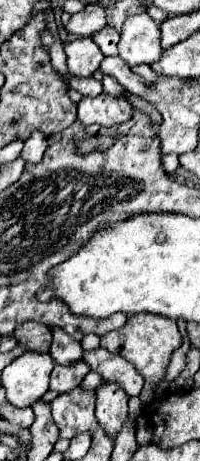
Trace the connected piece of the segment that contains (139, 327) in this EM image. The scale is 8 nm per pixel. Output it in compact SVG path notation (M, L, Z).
M134 315L128 317L126 325L118 331L112 331L100 339L100 347L108 349L110 353L122 355L126 361L130 361L136 371L144 377L144 389L140 393L140 403L142 409L150 403L154 387L166 379L166 367L170 363L172 353L182 345L182 335L178 331L176 321L164 319L160 315Z

